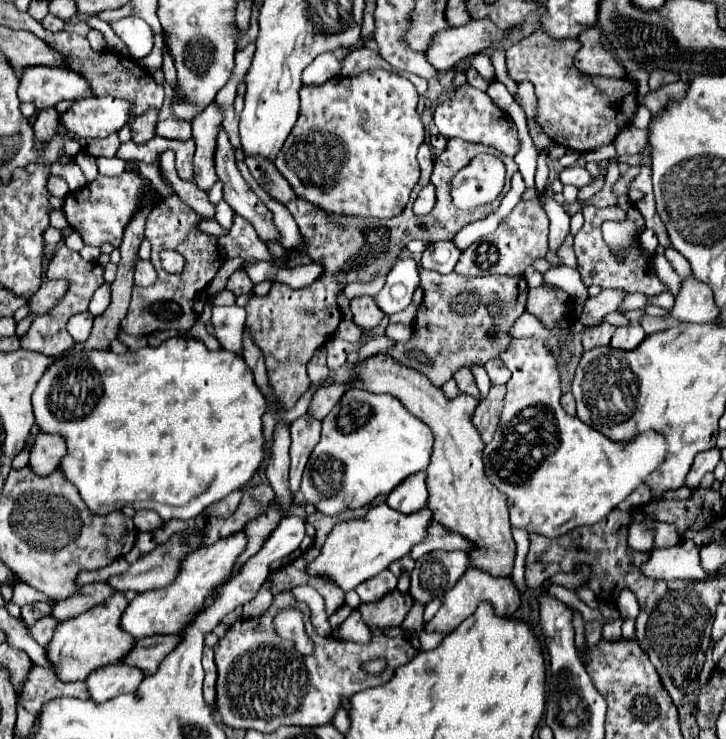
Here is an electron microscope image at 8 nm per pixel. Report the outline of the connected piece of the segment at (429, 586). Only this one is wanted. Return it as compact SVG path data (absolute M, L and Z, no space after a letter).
M433 551L415 561L411 575L411 597L421 603L429 603L435 597L443 597L461 573L467 569L469 557L465 551Z

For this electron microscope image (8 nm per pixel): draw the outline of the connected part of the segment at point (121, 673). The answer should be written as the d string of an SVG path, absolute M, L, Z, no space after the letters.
M119 663L119 665L107 665L91 673L87 685L91 687L91 699L95 703L103 703L123 693L135 693L139 681L143 681L145 677L147 677L145 671L131 667L127 663Z

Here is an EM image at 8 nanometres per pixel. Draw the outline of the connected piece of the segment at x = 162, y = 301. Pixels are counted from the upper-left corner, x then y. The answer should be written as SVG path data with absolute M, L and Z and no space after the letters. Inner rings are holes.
M175 195L163 199L159 205L151 209L147 217L147 225L145 225L145 237L149 237L151 241L151 247L153 247L151 263L155 265L159 277L155 285L147 289L141 289L137 285L133 287L129 311L121 321L123 333L141 337L141 335L151 335L155 331L165 331L165 329L187 331L197 321L197 317L193 315L193 297L209 285L209 281L215 277L215 273L219 271L223 263L223 255L219 253L219 247L217 247L217 237L197 231L195 227L197 221L201 221L201 217ZM163 249L173 249L185 257L185 267L181 273L169 273L161 267L159 253Z

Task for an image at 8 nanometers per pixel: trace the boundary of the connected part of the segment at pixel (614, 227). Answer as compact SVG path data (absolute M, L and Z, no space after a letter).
M631 207L627 211L625 221L605 221L603 223L603 237L611 245L615 255L623 257L625 247L629 247L631 241L635 237L639 237L643 225L645 225L645 221L643 221L641 213L635 207Z

